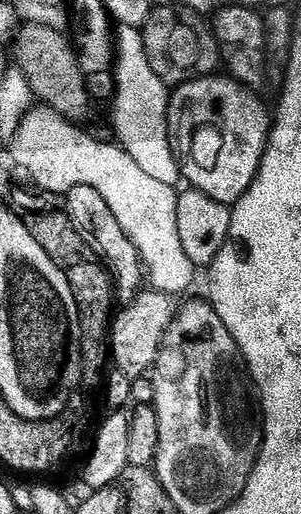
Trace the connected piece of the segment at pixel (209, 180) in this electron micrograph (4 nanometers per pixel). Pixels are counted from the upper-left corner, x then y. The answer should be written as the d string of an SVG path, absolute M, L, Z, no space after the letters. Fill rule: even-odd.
M203 74L186 85L188 110L203 116L191 140L191 156L200 168L195 176L198 191L207 192L222 204L235 206L259 179L273 136L273 116L245 85L219 75Z

